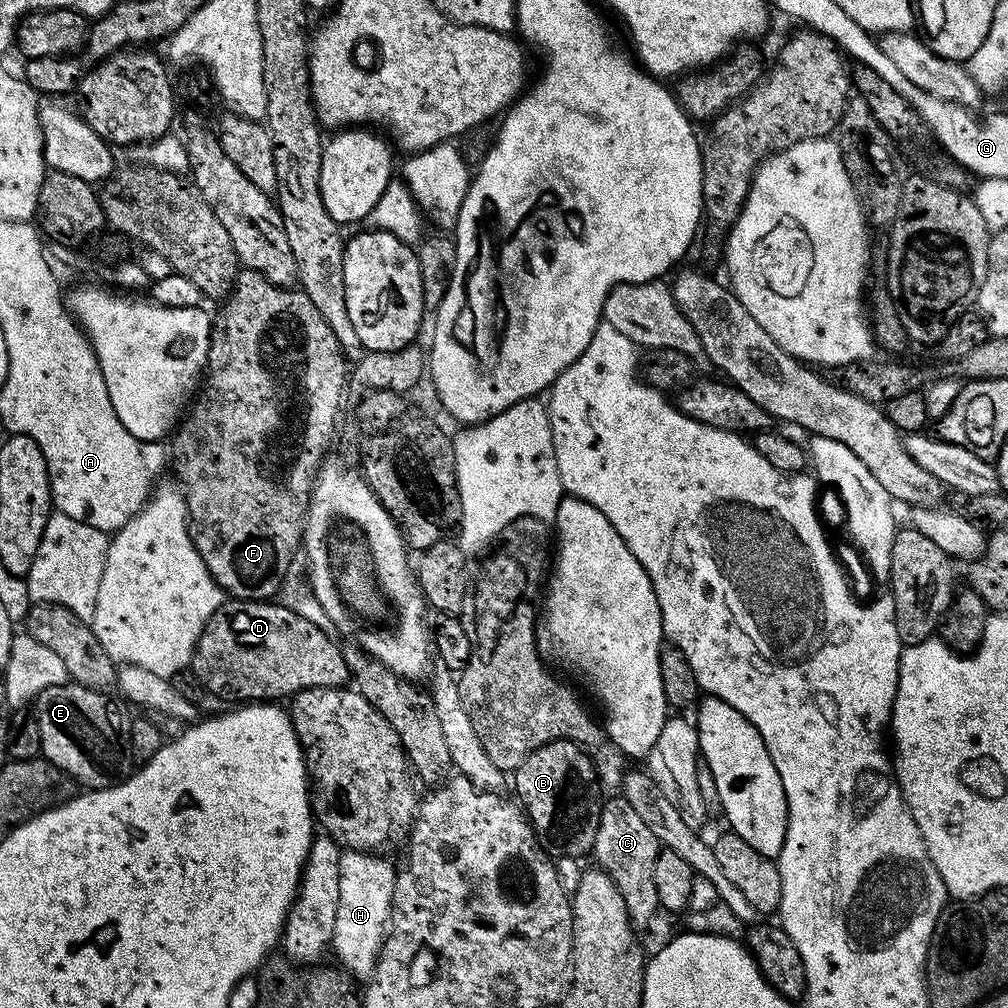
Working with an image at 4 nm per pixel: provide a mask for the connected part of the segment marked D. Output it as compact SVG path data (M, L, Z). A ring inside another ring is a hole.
M228 598L206 622L193 650L190 669L208 696L236 700L232 702L280 702L283 696L291 698L307 688L343 688L349 683L350 660L340 653L332 638L283 602Z

